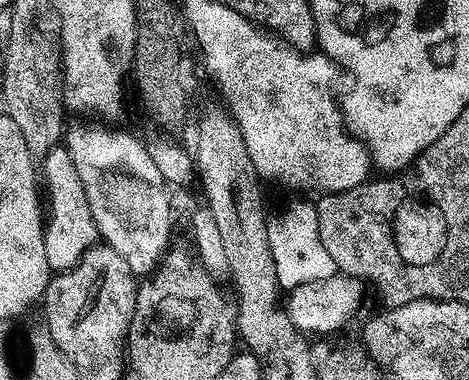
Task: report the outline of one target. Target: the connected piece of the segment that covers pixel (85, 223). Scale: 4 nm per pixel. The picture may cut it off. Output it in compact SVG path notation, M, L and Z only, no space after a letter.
M58 145L54 149L50 149L50 153L44 156L42 183L43 186L44 183L48 186L46 222L44 224L44 244L46 245L48 270L52 273L69 271L91 247L97 246L98 232L94 213L90 213L90 201L86 201L86 189L82 189L78 169L70 157L67 146Z

